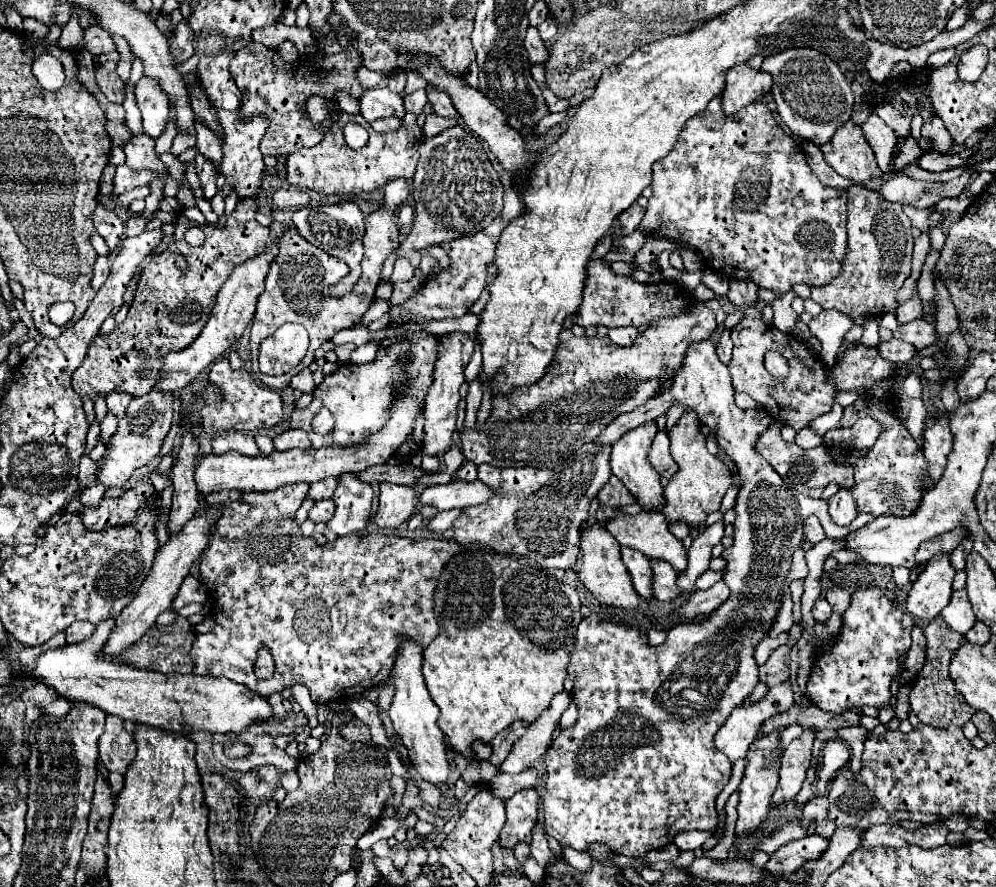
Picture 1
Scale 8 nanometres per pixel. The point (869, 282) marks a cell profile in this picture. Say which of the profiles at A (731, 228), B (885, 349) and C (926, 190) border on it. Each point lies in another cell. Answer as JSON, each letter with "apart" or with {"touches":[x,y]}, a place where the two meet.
{"A":{"touches":[845,245]},"B":"apart","C":{"touches":[888,201]}}

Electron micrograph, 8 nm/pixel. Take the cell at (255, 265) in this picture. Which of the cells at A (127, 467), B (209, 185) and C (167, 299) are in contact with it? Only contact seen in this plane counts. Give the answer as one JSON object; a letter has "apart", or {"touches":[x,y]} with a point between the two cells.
{"A":{"touches":[165,390]},"B":"apart","C":{"touches":[214,304]}}

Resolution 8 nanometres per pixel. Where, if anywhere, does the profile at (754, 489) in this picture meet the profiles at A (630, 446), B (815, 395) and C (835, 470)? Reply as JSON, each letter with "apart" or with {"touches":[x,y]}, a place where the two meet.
{"A":{"touches":[632,430]},"B":{"touches":[731,378]},"C":{"touches":[775,470]}}

